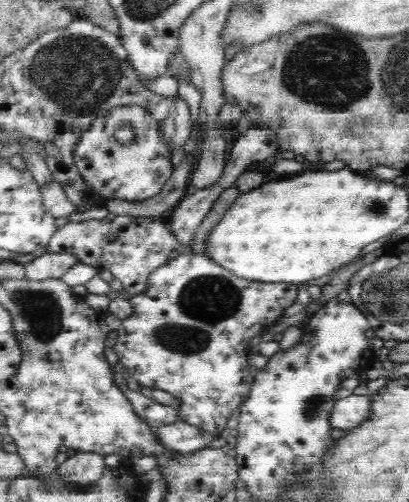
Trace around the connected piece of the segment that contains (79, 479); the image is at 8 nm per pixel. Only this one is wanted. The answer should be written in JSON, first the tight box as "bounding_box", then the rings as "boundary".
{"bounding_box":[56,451,104,486],"boundary":[[[77,451],[58,467],[56,474],[70,485],[88,486],[104,475],[104,457],[97,452]]]}

